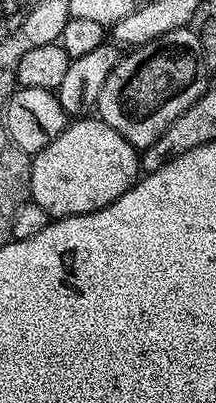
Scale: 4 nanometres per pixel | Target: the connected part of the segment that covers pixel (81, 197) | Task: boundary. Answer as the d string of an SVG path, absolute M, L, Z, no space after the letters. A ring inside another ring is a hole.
M76 118L42 151L32 156L30 199L50 218L81 216L110 206L141 175L140 156L118 130L99 118Z

